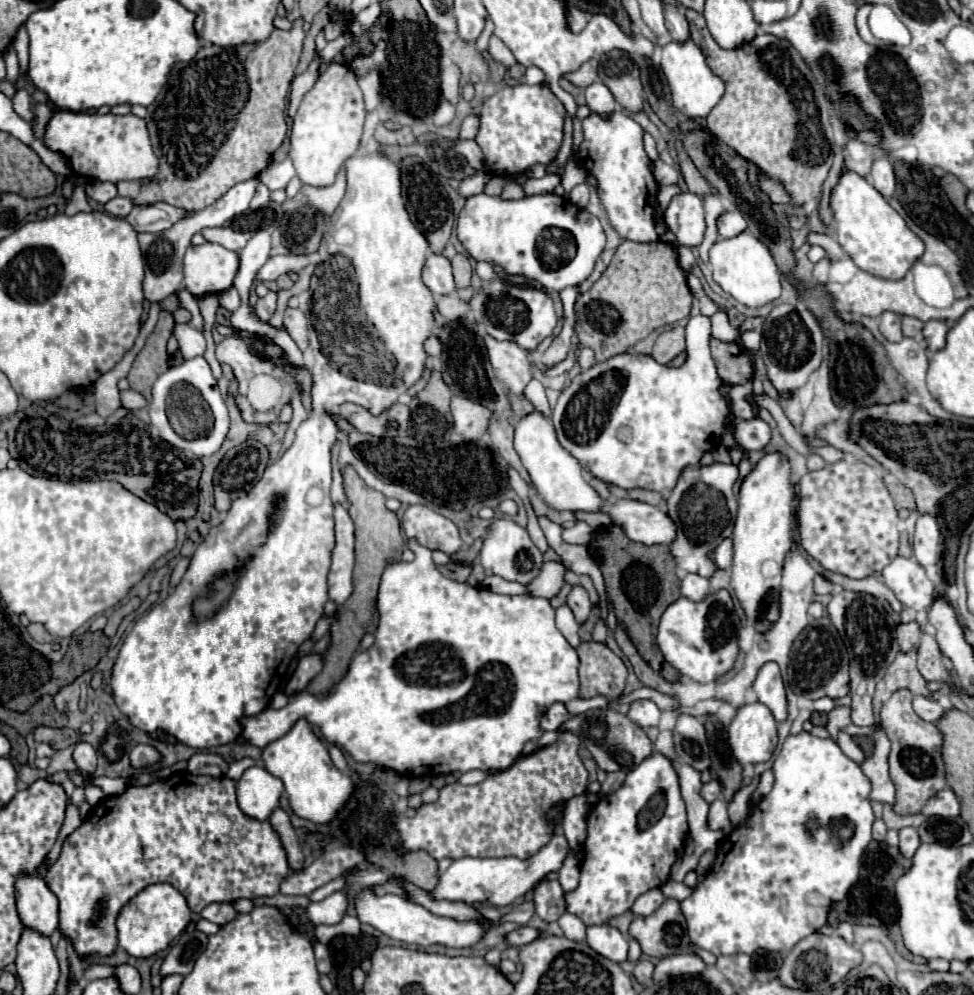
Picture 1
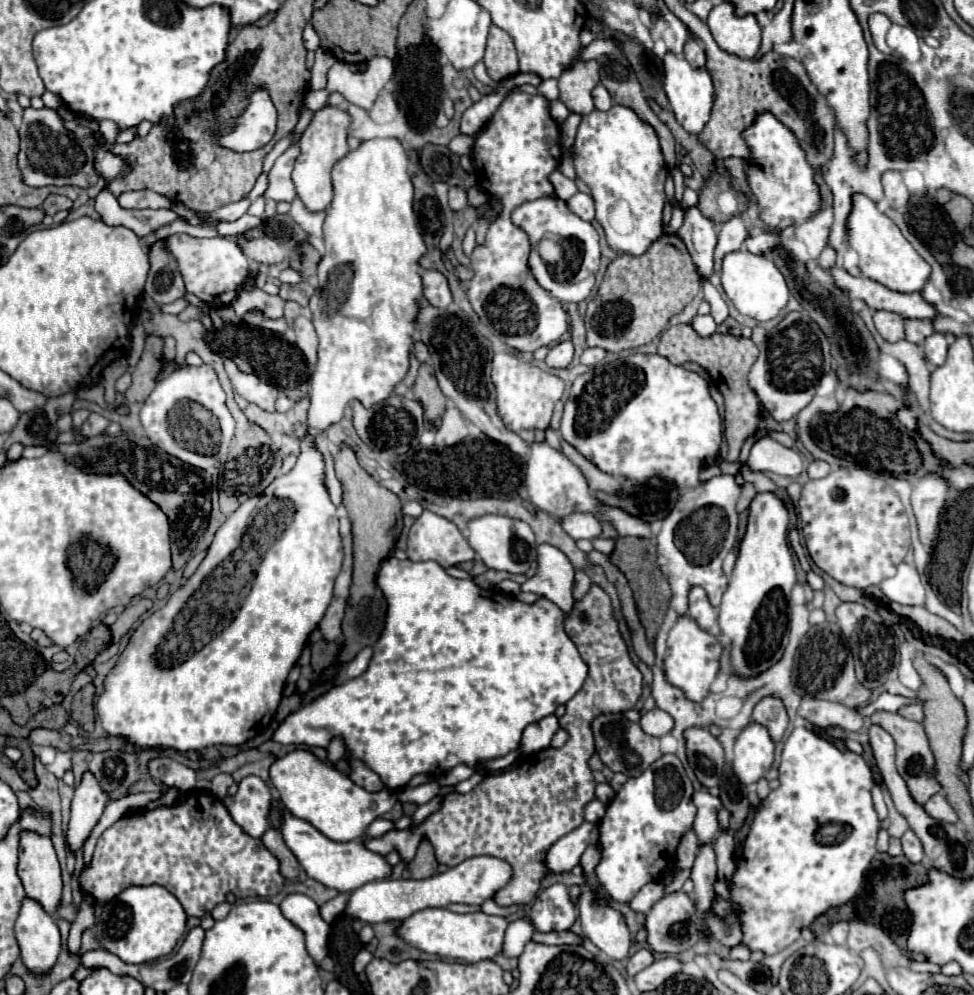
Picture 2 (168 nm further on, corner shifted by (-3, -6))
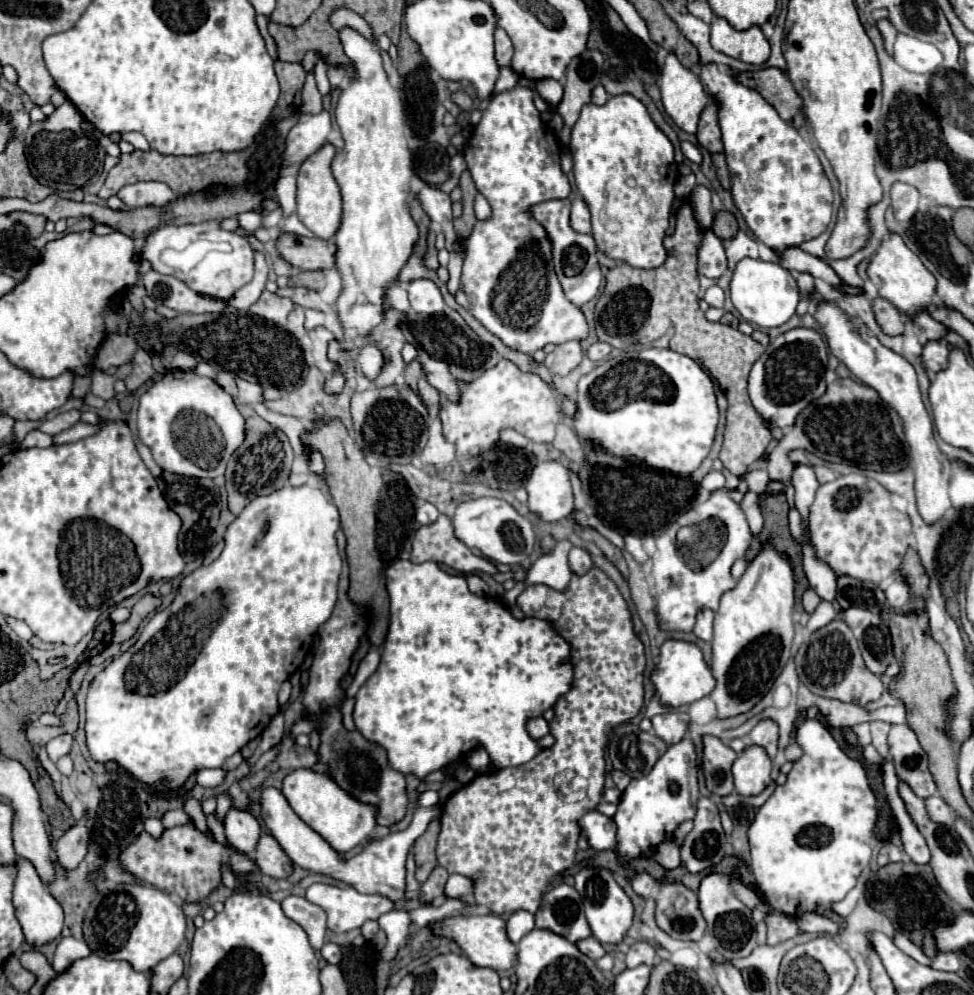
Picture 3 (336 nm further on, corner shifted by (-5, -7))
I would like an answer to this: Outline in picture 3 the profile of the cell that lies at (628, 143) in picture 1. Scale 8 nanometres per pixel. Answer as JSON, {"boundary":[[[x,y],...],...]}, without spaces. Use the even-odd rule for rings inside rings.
{"boundary":[[[633,95],[611,97],[605,105],[585,105],[581,117],[571,131],[571,155],[573,155],[573,175],[581,197],[587,201],[593,223],[593,239],[607,257],[615,261],[629,263],[631,267],[653,269],[659,267],[667,251],[661,241],[669,227],[671,203],[675,199],[673,185],[679,179],[677,163],[673,163],[673,145],[653,123],[647,109]]]}

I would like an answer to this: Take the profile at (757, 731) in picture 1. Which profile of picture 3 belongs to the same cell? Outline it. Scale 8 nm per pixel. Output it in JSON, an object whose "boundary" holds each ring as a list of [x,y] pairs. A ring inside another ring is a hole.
{"boundary":[[[749,745],[733,763],[735,789],[741,795],[757,795],[771,783],[771,759],[763,747]]]}

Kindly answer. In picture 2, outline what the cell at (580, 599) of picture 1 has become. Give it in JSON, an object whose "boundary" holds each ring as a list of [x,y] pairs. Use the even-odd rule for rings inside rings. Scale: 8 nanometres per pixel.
{"boundary":[[[575,570],[575,584],[573,584],[573,598],[581,598],[591,586],[591,580],[585,570]]]}

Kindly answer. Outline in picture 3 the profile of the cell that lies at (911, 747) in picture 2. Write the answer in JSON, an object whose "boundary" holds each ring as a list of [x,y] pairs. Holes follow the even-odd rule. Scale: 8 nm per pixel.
{"boundary":[[[891,725],[889,753],[899,779],[903,779],[917,797],[927,799],[937,793],[937,785],[929,773],[927,753],[919,745],[919,739],[909,725]]]}

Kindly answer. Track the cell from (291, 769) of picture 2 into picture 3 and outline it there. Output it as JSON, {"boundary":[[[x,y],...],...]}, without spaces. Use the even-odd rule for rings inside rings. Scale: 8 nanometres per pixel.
{"boundary":[[[295,769],[283,779],[281,791],[293,811],[339,853],[347,853],[363,843],[377,827],[377,807],[371,803],[359,803],[359,799],[347,795],[347,791],[343,791],[327,773]]]}

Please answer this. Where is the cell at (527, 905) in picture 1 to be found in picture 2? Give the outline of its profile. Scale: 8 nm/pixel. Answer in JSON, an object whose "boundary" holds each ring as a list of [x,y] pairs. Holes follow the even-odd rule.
{"boundary":[[[427,908],[409,916],[401,924],[399,936],[411,946],[429,954],[437,954],[443,958],[451,956],[465,962],[479,962],[479,960],[491,960],[495,954],[501,952],[507,924],[509,922],[503,916],[487,916],[483,912],[455,914],[447,908]]]}

